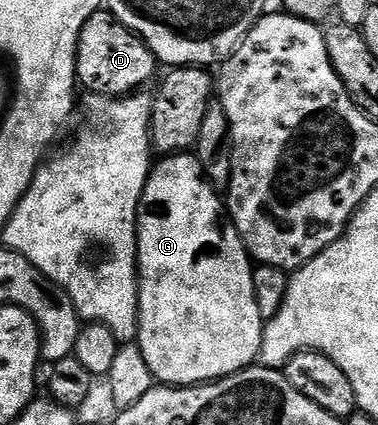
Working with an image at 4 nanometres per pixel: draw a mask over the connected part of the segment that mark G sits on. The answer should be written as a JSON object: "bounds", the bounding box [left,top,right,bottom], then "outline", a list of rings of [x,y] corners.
{"bounds":[136,152,262,386],"outline":[[[183,152],[159,157],[153,163],[148,180],[144,184],[142,199],[138,205],[138,336],[136,343],[142,350],[147,362],[159,383],[171,386],[196,386],[226,378],[237,370],[255,365],[258,353],[262,347],[262,327],[260,308],[256,308],[256,292],[254,291],[255,263],[252,261],[245,244],[242,242],[234,223],[230,221],[224,202],[218,199],[219,191],[214,183],[206,178],[204,168],[200,164],[197,153]]]}

